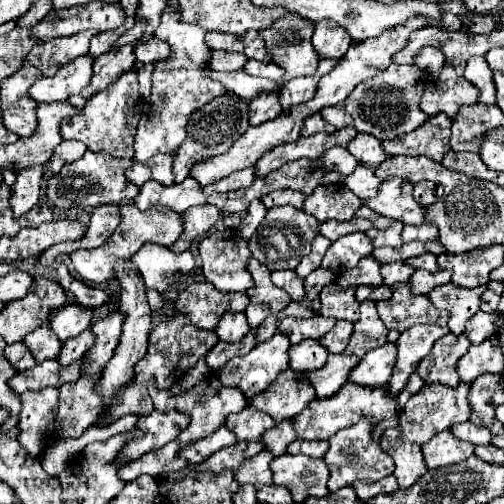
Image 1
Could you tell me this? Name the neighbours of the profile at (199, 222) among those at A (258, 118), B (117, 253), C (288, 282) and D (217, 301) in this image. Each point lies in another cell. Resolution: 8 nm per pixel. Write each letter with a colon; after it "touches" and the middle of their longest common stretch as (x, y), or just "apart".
A: apart
B: touches (182, 229)
C: apart
D: apart

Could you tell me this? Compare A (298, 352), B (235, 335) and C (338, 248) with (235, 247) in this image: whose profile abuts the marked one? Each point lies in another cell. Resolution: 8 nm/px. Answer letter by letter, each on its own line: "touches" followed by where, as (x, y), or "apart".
A: apart
B: apart
C: apart

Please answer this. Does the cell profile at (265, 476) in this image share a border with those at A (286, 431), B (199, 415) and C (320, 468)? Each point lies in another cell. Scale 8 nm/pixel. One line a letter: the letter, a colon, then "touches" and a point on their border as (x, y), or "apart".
A: touches (271, 452)
B: apart
C: touches (271, 469)

